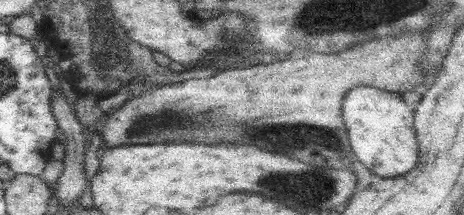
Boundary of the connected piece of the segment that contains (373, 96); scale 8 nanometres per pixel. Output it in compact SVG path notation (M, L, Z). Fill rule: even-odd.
M360 87L352 89L342 103L342 121L354 157L382 179L394 179L410 173L420 165L420 149L414 133L414 117L408 105L394 93Z

